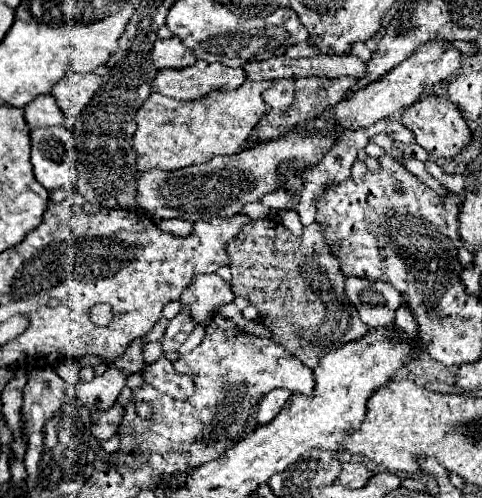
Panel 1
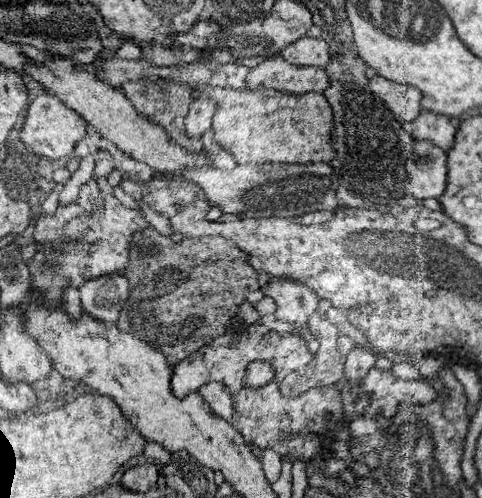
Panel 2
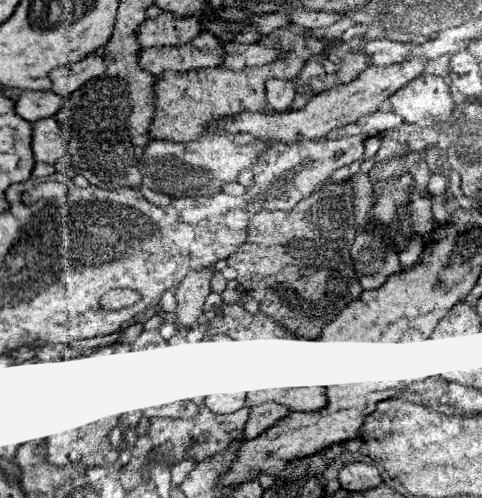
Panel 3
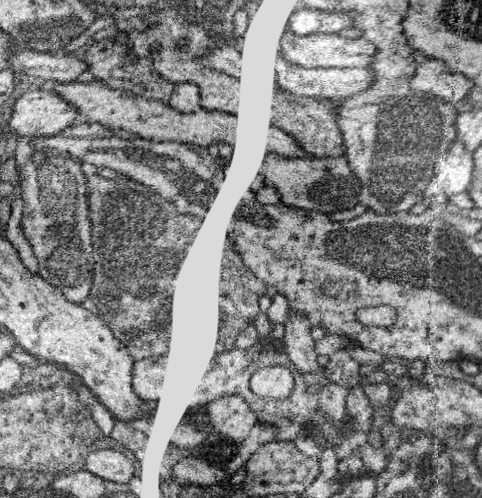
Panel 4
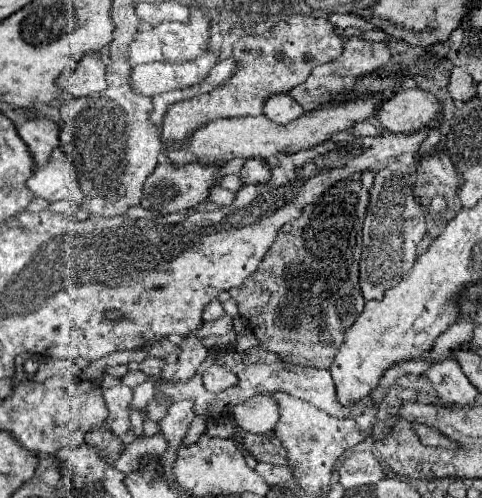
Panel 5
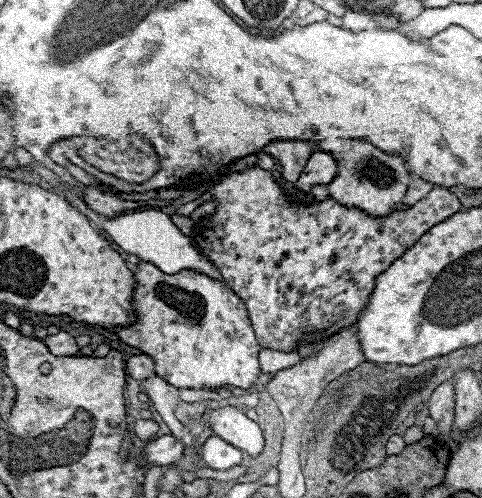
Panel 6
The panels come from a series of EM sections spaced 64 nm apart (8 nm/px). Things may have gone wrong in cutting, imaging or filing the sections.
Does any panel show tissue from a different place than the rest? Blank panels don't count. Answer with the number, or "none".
6

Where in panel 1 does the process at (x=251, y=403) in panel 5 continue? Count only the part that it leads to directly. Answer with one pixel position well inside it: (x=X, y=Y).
(x=271, y=407)

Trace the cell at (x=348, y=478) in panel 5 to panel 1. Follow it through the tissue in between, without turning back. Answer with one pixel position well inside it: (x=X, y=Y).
(x=354, y=476)

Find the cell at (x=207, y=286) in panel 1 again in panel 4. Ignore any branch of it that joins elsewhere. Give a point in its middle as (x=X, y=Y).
(x=299, y=348)

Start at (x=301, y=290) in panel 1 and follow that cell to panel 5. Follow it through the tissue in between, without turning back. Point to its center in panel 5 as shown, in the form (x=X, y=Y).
(x=301, y=300)

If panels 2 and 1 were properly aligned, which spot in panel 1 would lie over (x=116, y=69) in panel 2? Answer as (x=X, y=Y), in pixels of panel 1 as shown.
(x=367, y=63)

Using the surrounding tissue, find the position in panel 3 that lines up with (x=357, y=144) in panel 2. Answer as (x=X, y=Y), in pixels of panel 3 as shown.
(x=115, y=121)

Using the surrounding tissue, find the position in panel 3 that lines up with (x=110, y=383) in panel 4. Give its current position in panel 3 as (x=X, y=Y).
(x=353, y=401)

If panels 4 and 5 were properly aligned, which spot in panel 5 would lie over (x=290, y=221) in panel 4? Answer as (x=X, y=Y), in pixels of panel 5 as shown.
(x=208, y=223)

